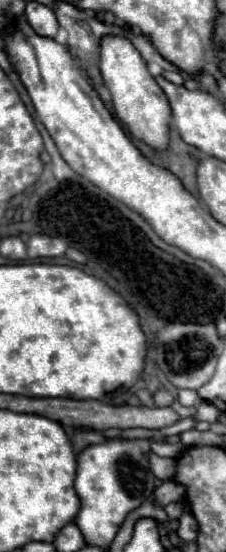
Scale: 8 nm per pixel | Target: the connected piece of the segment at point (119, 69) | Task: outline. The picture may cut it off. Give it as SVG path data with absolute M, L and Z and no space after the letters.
M107 34L101 38L99 46L99 70L105 86L109 88L113 96L113 106L121 122L127 124L131 134L151 148L163 150L169 144L169 118L171 118L171 108L169 102L155 82L155 78L149 74L145 60L141 58L139 50L131 44L131 40L123 36L111 36Z

